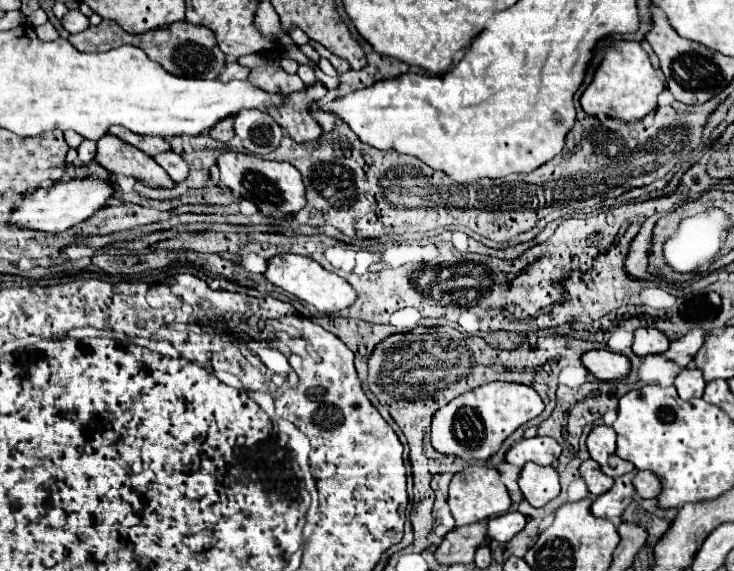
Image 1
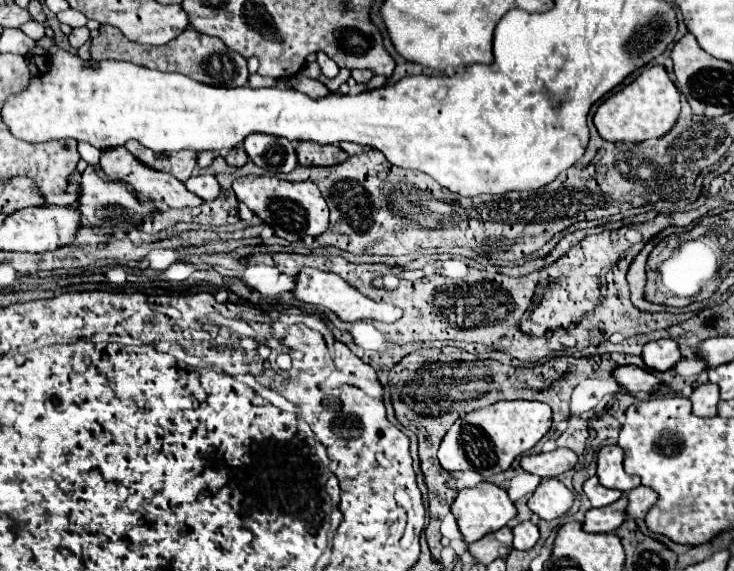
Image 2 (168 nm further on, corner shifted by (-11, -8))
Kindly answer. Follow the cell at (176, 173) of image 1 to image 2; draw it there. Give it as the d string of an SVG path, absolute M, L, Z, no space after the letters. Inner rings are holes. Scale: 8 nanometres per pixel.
M194 175L186 181L186 187L188 187L188 191L202 197L204 201L216 199L222 191L222 187L220 187L220 183L216 181L214 175Z

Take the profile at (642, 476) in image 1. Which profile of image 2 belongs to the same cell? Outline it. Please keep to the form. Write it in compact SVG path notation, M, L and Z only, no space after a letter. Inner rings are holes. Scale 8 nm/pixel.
M644 485L624 493L624 497L628 499L628 507L624 509L624 513L626 517L632 517L632 519L642 519L648 513L648 509L656 503L656 493Z

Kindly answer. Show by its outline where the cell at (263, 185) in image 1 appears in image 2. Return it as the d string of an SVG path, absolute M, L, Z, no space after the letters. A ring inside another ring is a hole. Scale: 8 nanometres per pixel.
M270 175L254 179L240 177L234 181L232 189L238 201L242 201L254 215L258 215L262 223L270 225L278 237L290 243L304 237L318 237L328 229L328 205L320 195L320 189L310 181L292 183Z

